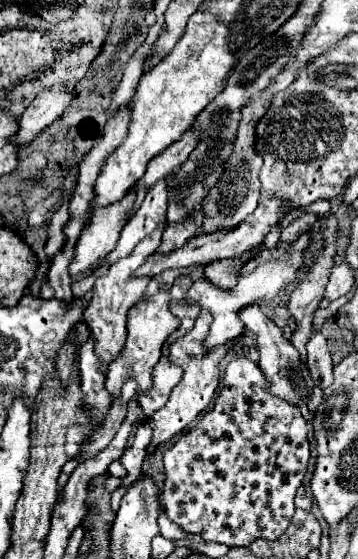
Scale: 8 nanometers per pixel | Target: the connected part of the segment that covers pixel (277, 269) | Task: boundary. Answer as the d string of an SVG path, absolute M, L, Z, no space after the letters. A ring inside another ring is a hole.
M310 231L302 233L296 241L278 241L276 247L272 249L266 249L264 245L258 245L254 251L254 257L250 261L244 263L244 267L240 269L238 273L238 283L236 287L230 287L230 289L218 289L216 285L212 285L204 275L198 277L188 293L186 293L186 299L184 303L188 305L196 305L200 309L208 309L214 317L212 325L210 325L210 331L208 331L208 337L204 339L204 347L206 349L212 349L212 347L218 347L218 345L224 345L226 341L232 341L236 337L242 335L244 331L244 323L240 321L238 313L240 309L248 307L248 305L254 305L254 303L262 303L262 301L274 301L278 299L286 287L290 283L296 281L302 265L304 265L304 251L306 251L306 241L310 241ZM258 255L264 255L264 265L260 265L258 261Z

